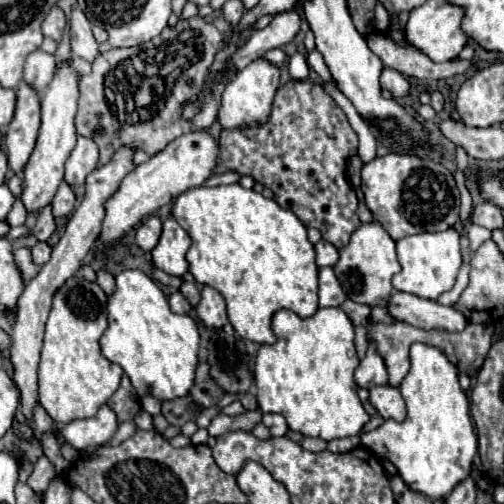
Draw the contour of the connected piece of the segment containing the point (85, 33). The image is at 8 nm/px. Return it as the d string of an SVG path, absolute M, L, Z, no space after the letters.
M74 7L70 15L70 43L72 43L72 53L90 63L100 55L98 49L100 45L92 35L92 25L78 7Z

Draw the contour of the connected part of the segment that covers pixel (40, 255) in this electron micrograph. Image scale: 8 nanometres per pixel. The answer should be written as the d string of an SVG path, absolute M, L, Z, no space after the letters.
M36 243L36 245L32 247L32 259L34 259L34 263L36 263L38 267L42 267L44 263L50 261L50 253L52 253L52 249L50 249L48 243Z

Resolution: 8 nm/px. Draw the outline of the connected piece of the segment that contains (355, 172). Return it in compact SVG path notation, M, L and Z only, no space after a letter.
M354 155L348 163L348 177L354 187L360 187L360 169L362 169L362 161L358 155Z

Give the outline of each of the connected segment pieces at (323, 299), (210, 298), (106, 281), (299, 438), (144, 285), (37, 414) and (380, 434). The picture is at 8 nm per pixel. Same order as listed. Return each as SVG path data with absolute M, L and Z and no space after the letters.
M322 267L318 275L318 297L320 307L340 307L346 301L346 293L338 287L338 279L332 267Z
M208 285L202 287L202 299L196 307L196 313L206 327L224 327L228 323L224 297Z
M100 271L100 273L98 273L98 285L102 287L102 291L104 291L108 297L114 293L114 277L112 277L110 273Z
M288 431L288 433L286 433L286 437L288 437L288 439L292 439L294 443L298 443L302 449L306 449L306 451L314 451L314 453L324 451L324 449L326 449L326 445L328 445L324 439L312 439L312 437L304 437L304 435L296 433L296 431Z
M126 269L116 275L116 293L108 299L108 329L100 339L100 349L108 361L124 369L140 397L152 395L158 401L172 401L178 397L186 397L190 387L194 385L200 333L196 321L190 315L178 315L168 307L166 295L144 271Z
M40 403L34 405L34 431L40 435L44 431L58 431L58 425L50 419L50 415L44 411Z
M414 343L410 347L410 361L410 373L404 377L400 387L408 409L406 421L396 423L388 419L382 427L362 433L360 443L372 453L388 457L412 491L418 491L432 501L440 501L450 495L450 491L466 479L466 475L470 475L478 441L470 419L468 397L458 385L456 367L442 355L440 349L422 343Z

